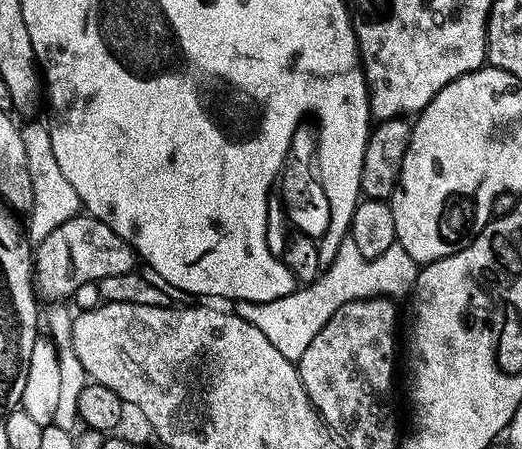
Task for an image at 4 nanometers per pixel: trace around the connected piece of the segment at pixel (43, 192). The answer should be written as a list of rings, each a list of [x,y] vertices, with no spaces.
[[[28,123],[28,126],[23,126],[20,129],[20,138],[26,147],[26,163],[30,167],[30,183],[34,183],[34,207],[26,221],[26,236],[33,246],[38,247],[50,237],[52,232],[58,231],[58,227],[62,227],[62,223],[70,223],[70,219],[81,216],[82,206],[78,191],[74,191],[74,186],[70,184],[70,179],[66,179],[66,174],[63,173],[62,167],[58,167],[58,159],[54,155],[51,128],[47,124],[32,124],[36,123]]]

